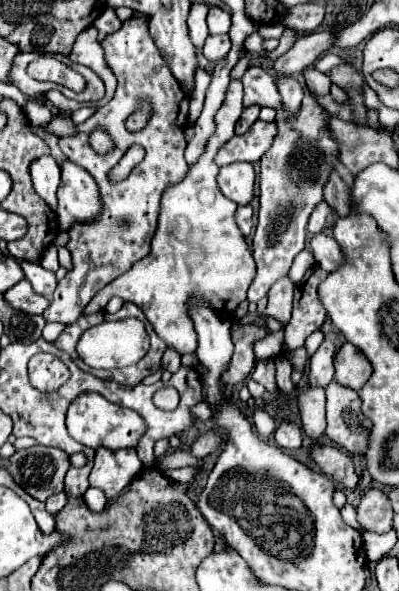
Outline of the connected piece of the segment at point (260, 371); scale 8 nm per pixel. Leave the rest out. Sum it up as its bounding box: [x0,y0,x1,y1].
[251,360,277,392]

